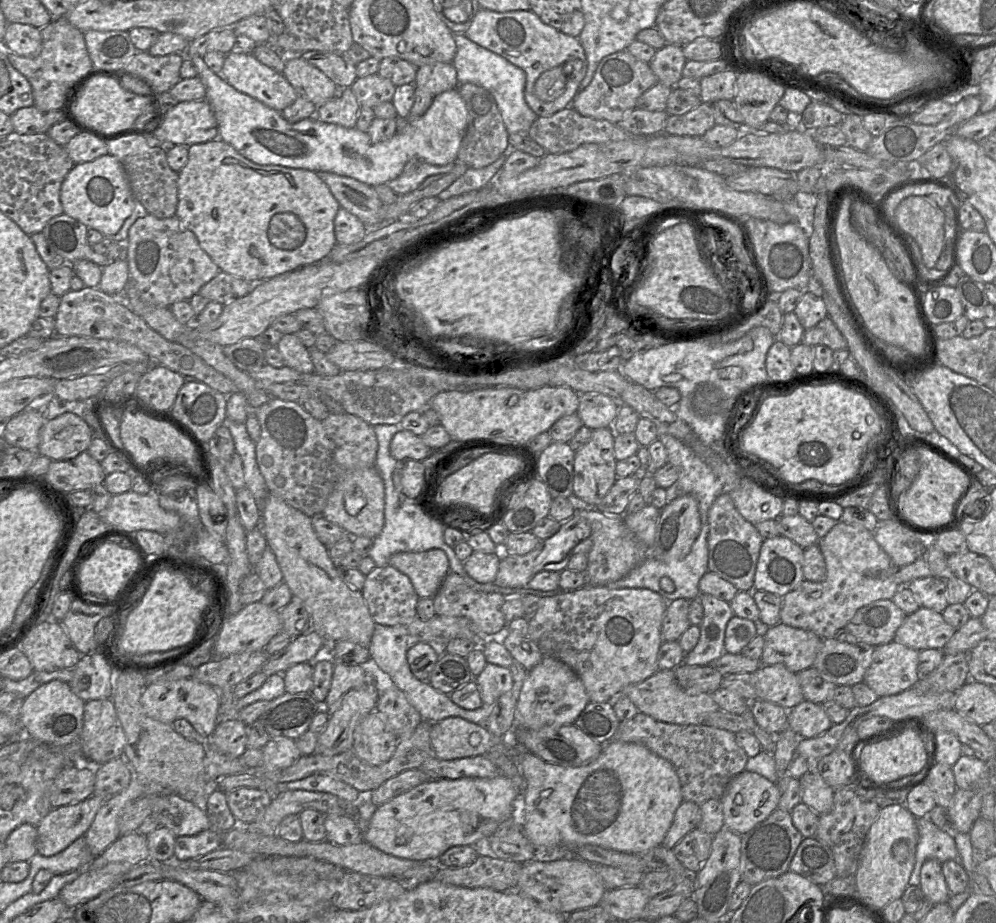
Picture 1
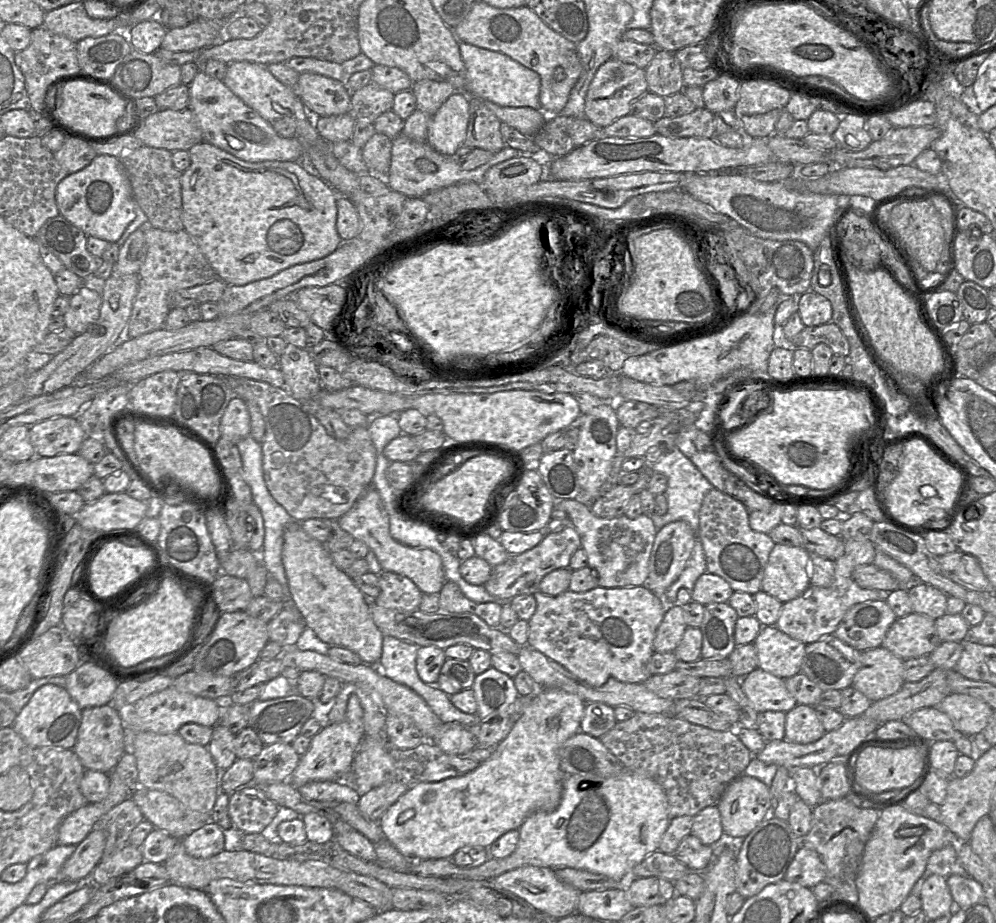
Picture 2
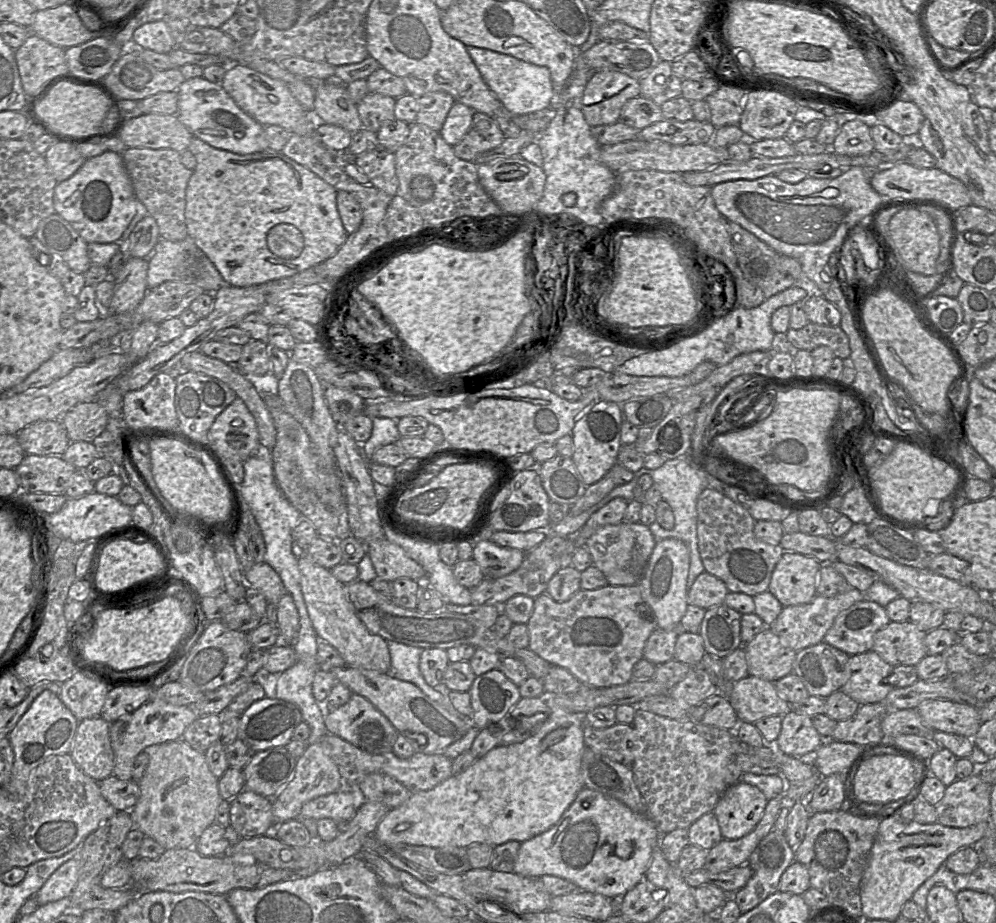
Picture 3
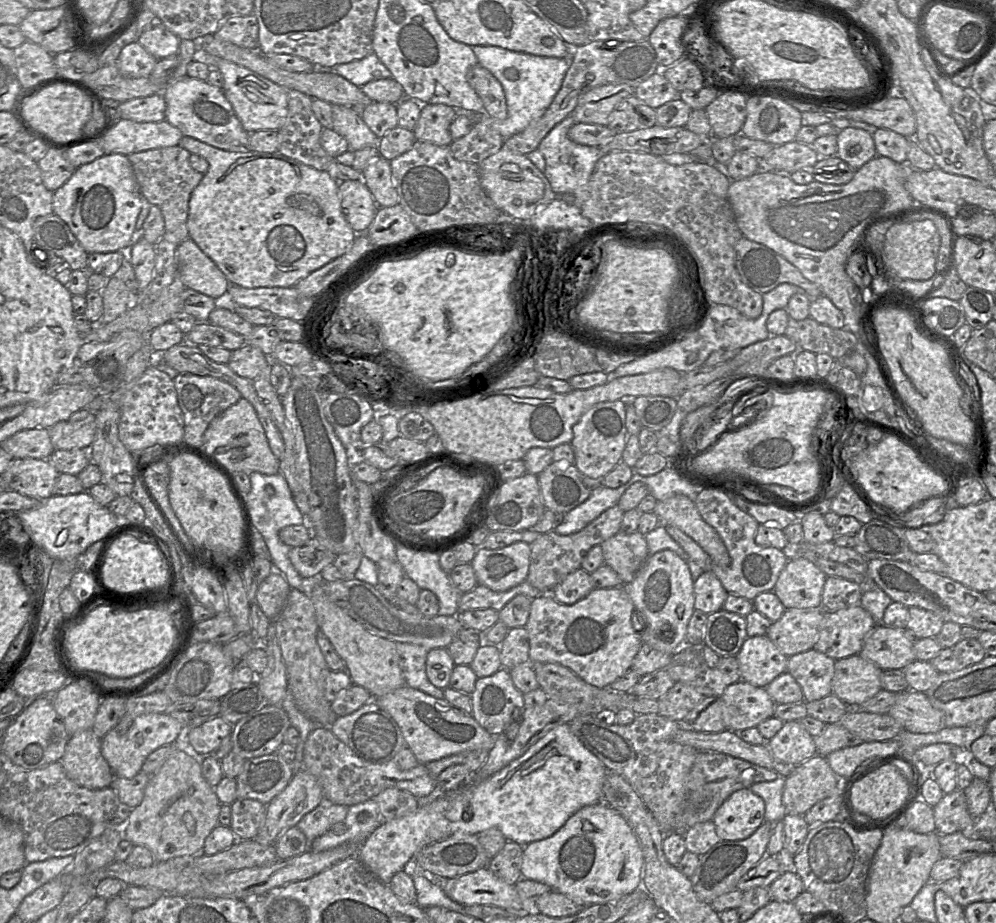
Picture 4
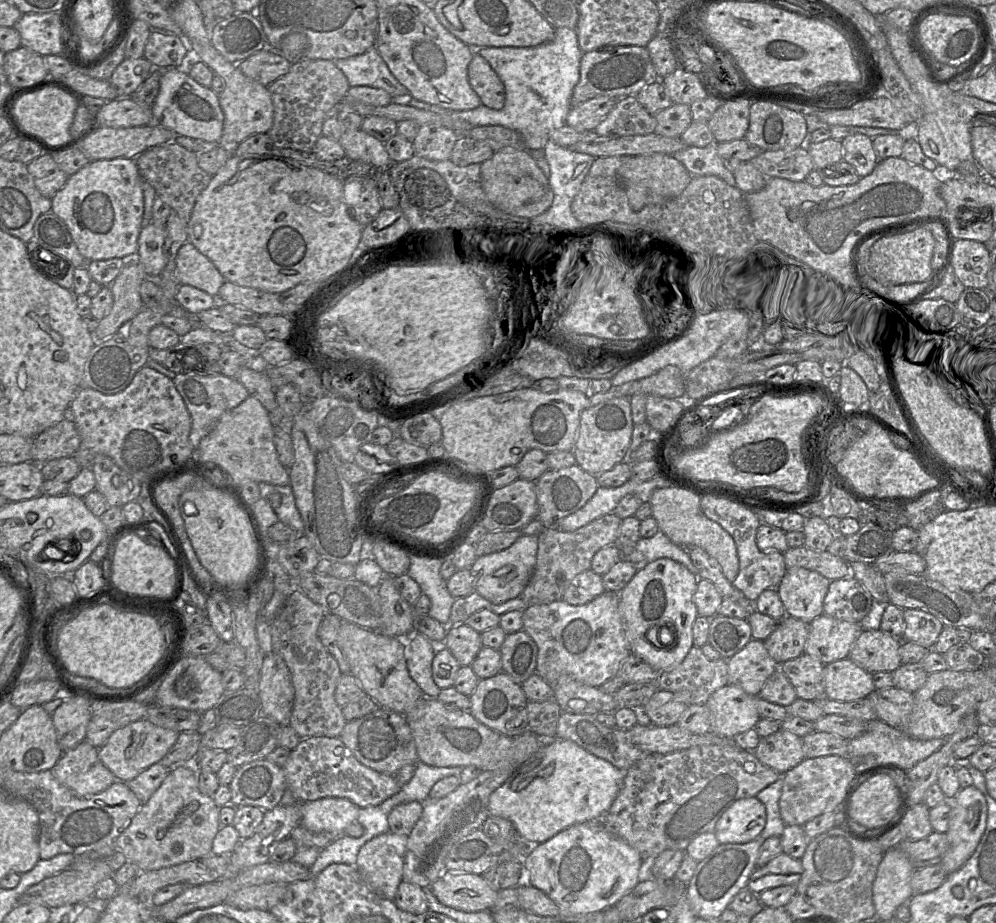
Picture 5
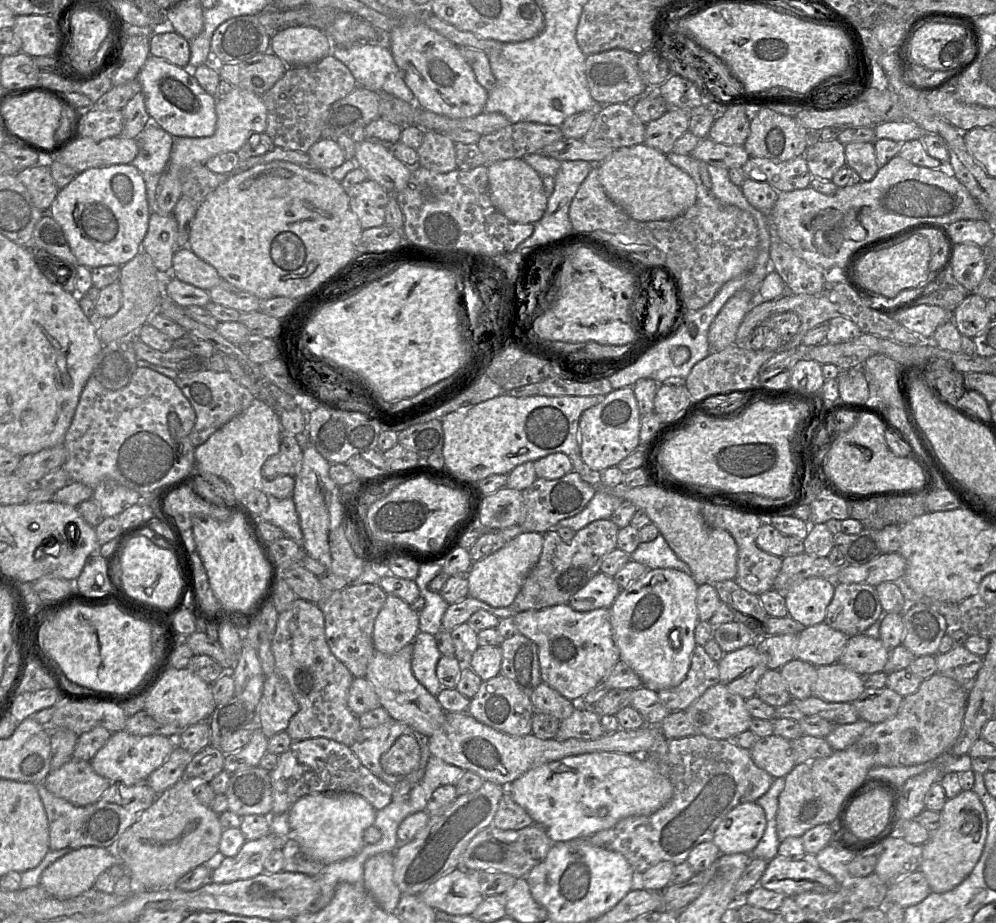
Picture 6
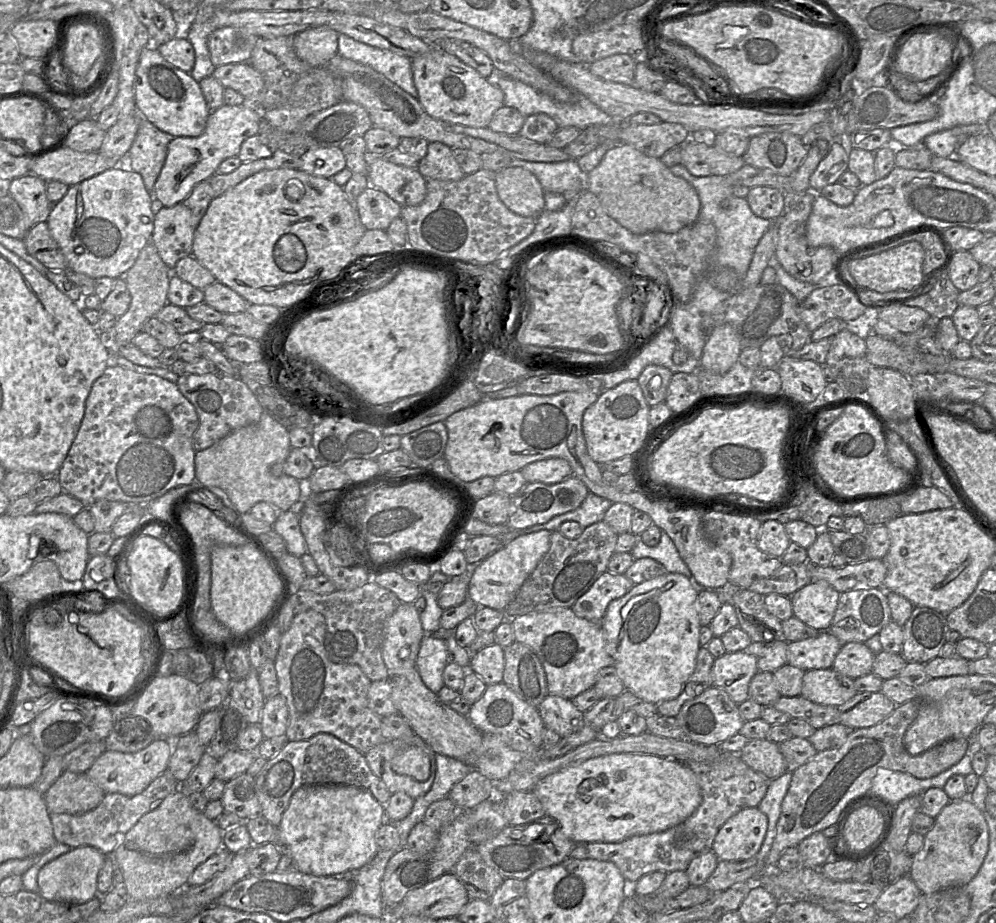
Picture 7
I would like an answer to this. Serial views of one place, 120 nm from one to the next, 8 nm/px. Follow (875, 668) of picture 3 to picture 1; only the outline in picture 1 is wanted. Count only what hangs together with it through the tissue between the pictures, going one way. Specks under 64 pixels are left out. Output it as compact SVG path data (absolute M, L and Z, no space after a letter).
M895 641L875 646L863 682L879 697L906 691L921 678L918 655L918 650Z

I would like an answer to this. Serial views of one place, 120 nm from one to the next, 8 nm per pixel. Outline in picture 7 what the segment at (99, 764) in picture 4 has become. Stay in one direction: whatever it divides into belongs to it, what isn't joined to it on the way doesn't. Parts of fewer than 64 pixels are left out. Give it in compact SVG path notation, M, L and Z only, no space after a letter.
M64 771L46 791L44 799L51 813L83 814L96 808L106 793L86 773Z

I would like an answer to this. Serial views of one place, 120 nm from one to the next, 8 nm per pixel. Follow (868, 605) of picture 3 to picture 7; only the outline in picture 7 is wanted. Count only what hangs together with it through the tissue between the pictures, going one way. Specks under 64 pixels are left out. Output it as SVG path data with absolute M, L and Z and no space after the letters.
M819 631L815 637L788 642L788 664L804 671L829 669L843 643L829 631Z

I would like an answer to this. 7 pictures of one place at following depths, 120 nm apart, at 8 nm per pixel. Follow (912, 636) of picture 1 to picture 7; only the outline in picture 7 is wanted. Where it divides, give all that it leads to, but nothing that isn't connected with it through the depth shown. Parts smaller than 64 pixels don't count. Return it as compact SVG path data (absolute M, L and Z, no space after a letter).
M862 642L843 643L834 659L832 669L856 679L872 672L875 655Z

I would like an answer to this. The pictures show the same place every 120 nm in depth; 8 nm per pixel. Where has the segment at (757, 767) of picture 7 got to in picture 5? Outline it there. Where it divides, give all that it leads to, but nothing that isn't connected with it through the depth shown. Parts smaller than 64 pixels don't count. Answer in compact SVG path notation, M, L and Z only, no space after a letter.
M781 728L760 738L753 753L760 762L781 775L805 759L802 738Z

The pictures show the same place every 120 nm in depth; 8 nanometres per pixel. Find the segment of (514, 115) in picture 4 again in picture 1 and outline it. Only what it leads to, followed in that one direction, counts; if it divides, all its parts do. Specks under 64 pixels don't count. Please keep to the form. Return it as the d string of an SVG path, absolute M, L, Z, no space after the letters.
M454 34L456 55L453 65L458 84L473 83L488 90L494 97L508 134L528 133L538 116L529 108L524 99L525 72L502 56L479 46L464 34Z

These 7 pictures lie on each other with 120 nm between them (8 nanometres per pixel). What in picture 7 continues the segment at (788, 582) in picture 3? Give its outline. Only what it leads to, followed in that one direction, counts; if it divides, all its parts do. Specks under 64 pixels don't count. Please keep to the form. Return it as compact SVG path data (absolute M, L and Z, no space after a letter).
M811 581L790 597L793 616L817 631L828 631L840 592L825 581Z

